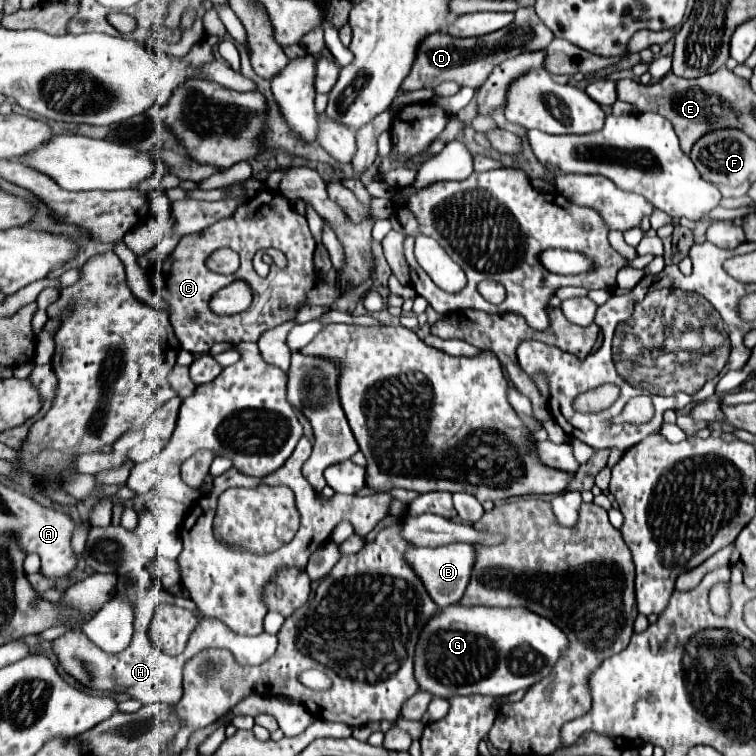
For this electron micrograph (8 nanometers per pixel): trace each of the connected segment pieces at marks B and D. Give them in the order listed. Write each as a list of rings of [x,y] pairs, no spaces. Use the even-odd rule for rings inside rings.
[[[455,543],[455,545],[435,547],[435,549],[415,547],[415,549],[409,549],[407,559],[411,561],[415,573],[419,573],[419,577],[423,577],[423,581],[427,585],[427,591],[431,593],[433,601],[439,607],[449,607],[449,605],[459,603],[459,599],[463,597],[463,593],[465,593],[465,589],[467,589],[467,585],[471,581],[475,555],[477,555],[477,549],[473,545]]]
[[[523,7],[515,11],[515,21],[499,29],[495,33],[487,33],[481,37],[451,37],[447,31],[435,31],[427,35],[419,47],[417,47],[417,57],[415,63],[409,71],[409,77],[403,81],[401,91],[413,91],[413,89],[423,89],[423,87],[435,87],[437,83],[445,79],[453,79],[459,85],[467,85],[477,89],[485,79],[487,73],[505,59],[517,57],[521,53],[533,53],[533,51],[543,51],[553,39],[553,33],[539,21],[537,13],[533,7]]]

